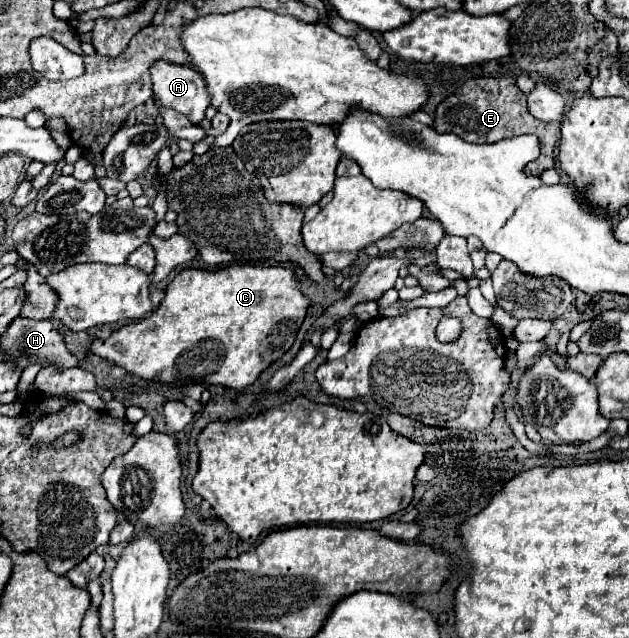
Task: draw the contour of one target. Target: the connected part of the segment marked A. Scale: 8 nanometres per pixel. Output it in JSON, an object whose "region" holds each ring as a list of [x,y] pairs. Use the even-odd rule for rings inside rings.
{"region":[[[155,62],[153,70],[153,102],[173,108],[185,114],[193,124],[205,118],[209,104],[209,92],[205,92],[205,80],[189,66],[175,66],[169,62]]]}

